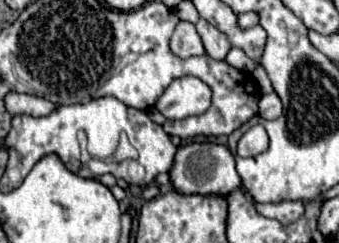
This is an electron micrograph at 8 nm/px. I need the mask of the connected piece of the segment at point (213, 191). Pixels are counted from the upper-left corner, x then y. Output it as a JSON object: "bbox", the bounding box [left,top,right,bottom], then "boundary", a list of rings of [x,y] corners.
{"bbox":[169,143,239,195],"boundary":[[[189,143],[181,145],[175,155],[175,165],[169,171],[171,181],[181,193],[199,193],[199,195],[227,195],[239,185],[239,173],[235,169],[235,157],[227,145],[219,143]]]}

